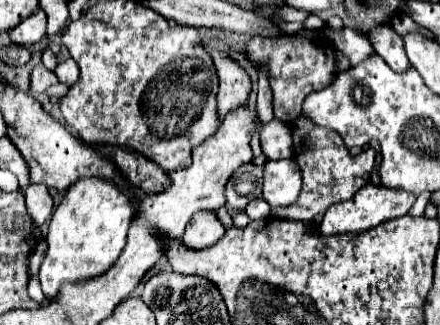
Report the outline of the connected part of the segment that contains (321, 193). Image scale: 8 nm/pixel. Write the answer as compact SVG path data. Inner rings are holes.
M298 117L294 121L294 135L298 139L296 161L304 177L302 193L294 205L288 205L286 209L272 209L272 215L286 217L286 219L300 219L300 221L306 221L308 225L320 223L326 209L332 203L350 199L362 185L368 183L368 175L374 169L376 153L374 149L366 149L358 157L352 157L348 149L342 145L342 139L338 139L338 133L320 129L312 121L306 121L306 117Z

